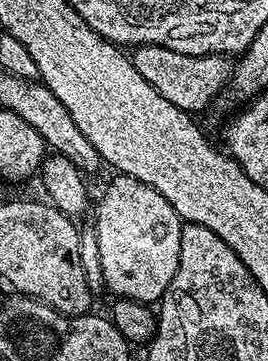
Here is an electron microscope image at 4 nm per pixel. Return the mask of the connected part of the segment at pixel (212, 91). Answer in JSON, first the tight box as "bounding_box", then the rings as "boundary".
{"bounding_box":[132,45,234,115],"boundary":[[[139,45],[132,50],[133,65],[167,99],[167,103],[175,103],[183,112],[198,115],[217,96],[222,96],[223,90],[229,84],[229,76],[233,74],[234,62],[226,54],[212,53],[196,57],[183,55],[179,51],[171,51],[166,45]]]}

